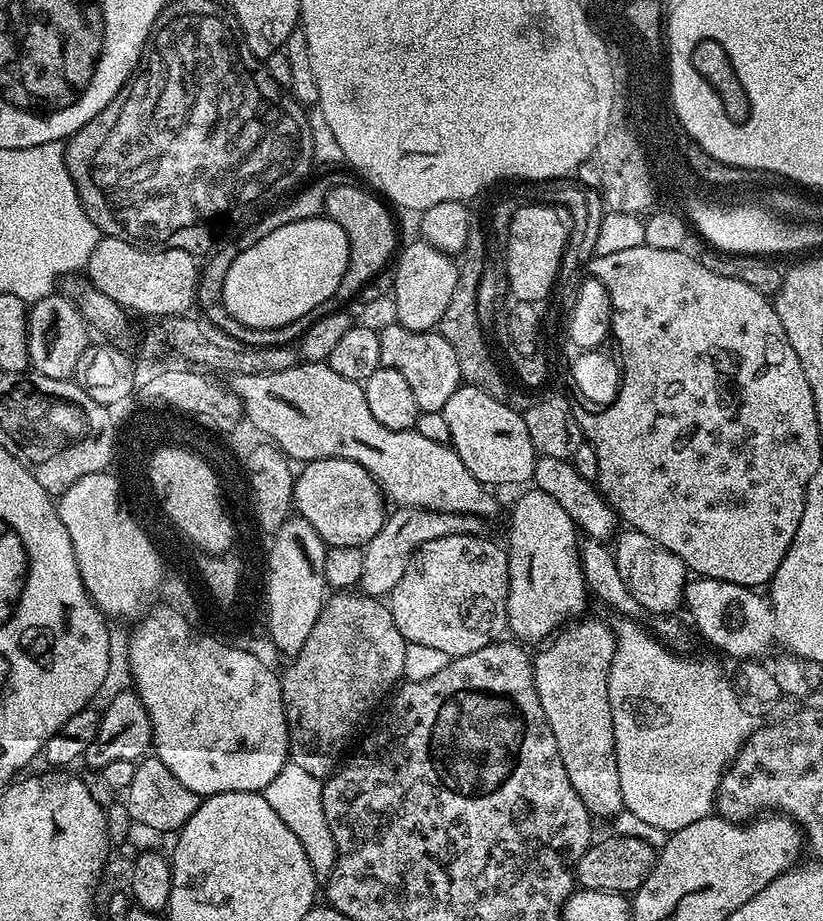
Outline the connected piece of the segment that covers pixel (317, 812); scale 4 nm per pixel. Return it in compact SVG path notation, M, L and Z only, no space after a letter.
M291 762L284 765L283 770L268 783L264 789L263 799L275 810L278 818L286 822L289 830L302 842L306 854L312 863L312 869L317 874L331 873L336 866L336 847L326 822L326 814L322 810L320 797L321 781L315 780L302 766Z

